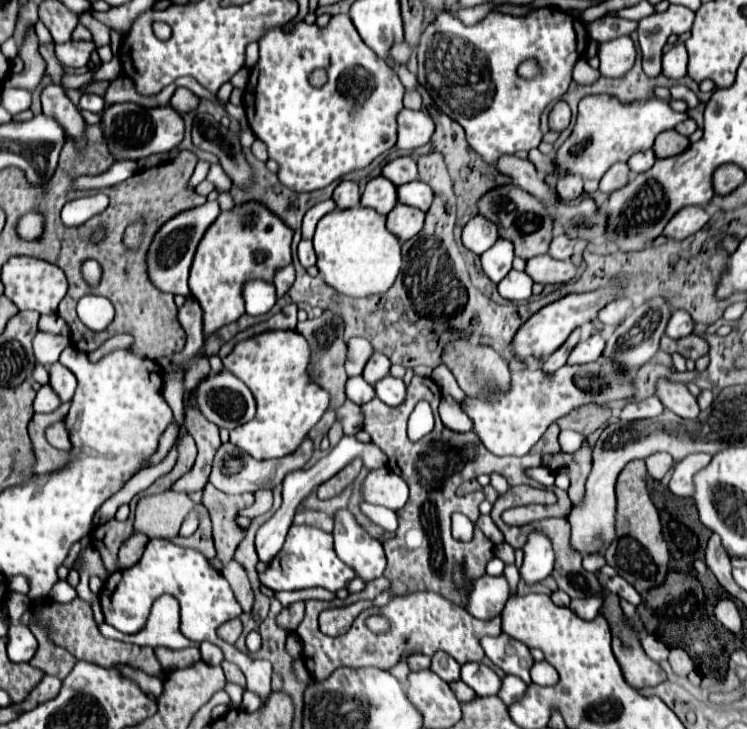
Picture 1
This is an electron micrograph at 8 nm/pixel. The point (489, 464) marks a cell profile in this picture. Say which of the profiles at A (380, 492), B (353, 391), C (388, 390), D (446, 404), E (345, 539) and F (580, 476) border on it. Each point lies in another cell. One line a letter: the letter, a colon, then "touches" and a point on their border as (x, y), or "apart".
A: touches (404, 481)
B: touches (366, 402)
C: touches (395, 405)
D: touches (443, 422)
E: touches (385, 558)
F: touches (548, 453)

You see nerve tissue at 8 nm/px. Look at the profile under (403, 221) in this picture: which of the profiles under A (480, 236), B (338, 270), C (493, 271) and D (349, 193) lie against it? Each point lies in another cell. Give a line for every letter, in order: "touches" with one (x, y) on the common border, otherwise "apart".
A: apart
B: touches (390, 230)
C: apart
D: apart

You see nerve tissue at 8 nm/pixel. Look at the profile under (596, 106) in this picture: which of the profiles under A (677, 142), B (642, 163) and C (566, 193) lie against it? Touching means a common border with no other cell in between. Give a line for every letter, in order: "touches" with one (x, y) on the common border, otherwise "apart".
A: touches (659, 133)
B: touches (638, 152)
C: touches (573, 173)

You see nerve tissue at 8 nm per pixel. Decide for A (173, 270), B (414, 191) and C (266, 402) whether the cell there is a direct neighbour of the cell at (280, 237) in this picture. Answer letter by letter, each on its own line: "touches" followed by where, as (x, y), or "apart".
A: touches (195, 251)
B: apart
C: apart

